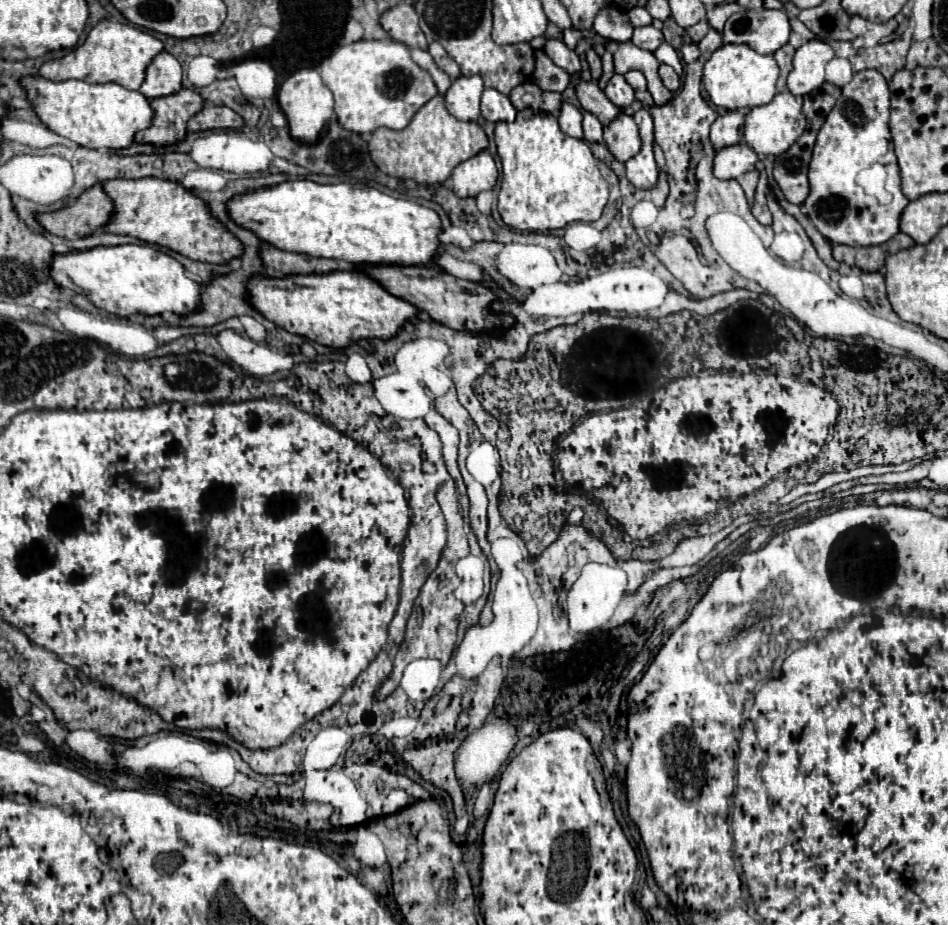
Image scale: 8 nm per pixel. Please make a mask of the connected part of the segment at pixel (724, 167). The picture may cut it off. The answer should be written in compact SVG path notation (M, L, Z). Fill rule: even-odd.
M740 142L736 146L728 146L716 152L714 176L720 180L738 178L744 172L754 170L756 162L758 162L758 154L746 142Z

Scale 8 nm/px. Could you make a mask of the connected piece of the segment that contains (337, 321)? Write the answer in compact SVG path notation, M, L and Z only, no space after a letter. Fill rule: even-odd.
M360 268L346 272L336 270L330 274L296 274L286 278L254 276L248 282L248 290L250 304L270 322L330 348L348 348L352 342L364 338L390 340L408 320L414 320L420 314L416 306L392 296L380 282Z

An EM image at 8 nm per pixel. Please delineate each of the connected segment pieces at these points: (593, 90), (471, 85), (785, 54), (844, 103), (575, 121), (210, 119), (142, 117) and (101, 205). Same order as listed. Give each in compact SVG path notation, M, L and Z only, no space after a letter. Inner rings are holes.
M576 82L576 96L582 104L584 110L592 112L604 126L608 126L612 120L616 120L616 116L620 116L620 108L616 108L606 96L604 92L596 86L596 82Z
M460 76L452 82L450 90L446 92L446 108L458 120L472 120L480 118L480 96L484 84L480 76Z
M790 44L782 46L776 54L774 54L774 60L778 62L780 66L780 78L778 78L778 92L784 92L786 90L786 78L792 70L792 58L794 58L794 48Z
M862 70L856 72L852 82L842 88L842 96L818 132L808 172L810 196L802 206L806 206L806 212L818 232L834 244L876 246L888 242L900 232L900 216L910 200L900 188L900 168L894 156L888 120L890 90L886 78L878 70ZM872 164L886 166L886 190L894 196L888 204L882 204L876 196L866 194L866 190L856 182L858 172L870 168Z
M564 102L558 122L560 122L560 128L564 134L568 134L572 138L582 138L582 112L580 112L580 108Z
M206 106L202 112L198 112L194 118L188 120L190 132L242 130L242 128L244 128L244 118L226 106L216 106L216 108Z
M42 76L24 78L22 84L28 90L28 98L34 104L38 118L58 136L84 148L130 148L134 144L134 136L140 130L146 130L154 118L150 100L120 84L88 84L82 80L52 82Z
M100 184L88 188L72 206L64 206L62 210L40 214L38 220L44 230L64 236L68 240L84 238L102 230L104 224L112 218L114 204L110 196L104 192Z

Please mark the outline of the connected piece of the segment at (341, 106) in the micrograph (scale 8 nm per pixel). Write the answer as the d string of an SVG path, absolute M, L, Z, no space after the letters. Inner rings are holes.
M392 38L358 40L340 46L320 64L320 76L334 94L338 122L358 134L368 134L382 126L392 130L406 128L414 114L438 94L432 76L410 58L408 46Z

